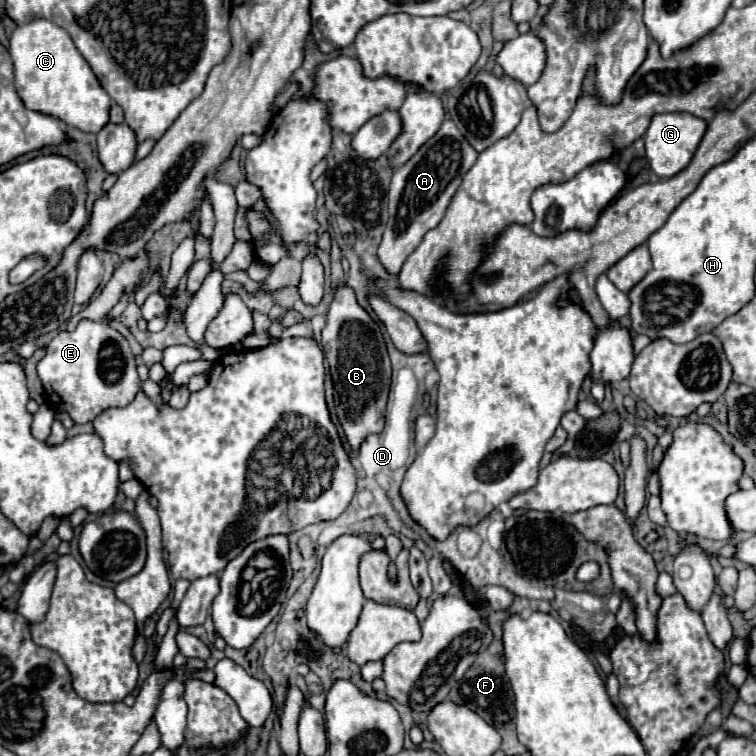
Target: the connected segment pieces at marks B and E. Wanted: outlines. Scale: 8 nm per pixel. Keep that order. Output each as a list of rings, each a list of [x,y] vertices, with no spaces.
[[[344,282],[338,284],[328,308],[328,322],[322,330],[322,348],[334,380],[336,414],[350,450],[356,452],[368,434],[380,434],[384,428],[384,410],[390,388],[390,358],[378,324],[358,304],[354,290]]]
[[[82,320],[74,332],[60,332],[38,362],[38,376],[46,392],[46,402],[70,414],[74,424],[92,422],[108,408],[128,406],[140,390],[136,358],[124,336],[110,328],[108,322]]]

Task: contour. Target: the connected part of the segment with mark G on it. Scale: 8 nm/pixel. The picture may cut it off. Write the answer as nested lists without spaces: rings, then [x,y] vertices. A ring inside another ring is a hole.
[[[690,112],[656,114],[644,134],[646,158],[650,162],[650,168],[662,178],[672,178],[678,172],[682,172],[690,164],[690,160],[698,148],[698,142],[702,140],[702,134],[706,132],[706,126],[708,126],[706,120],[702,120]]]

